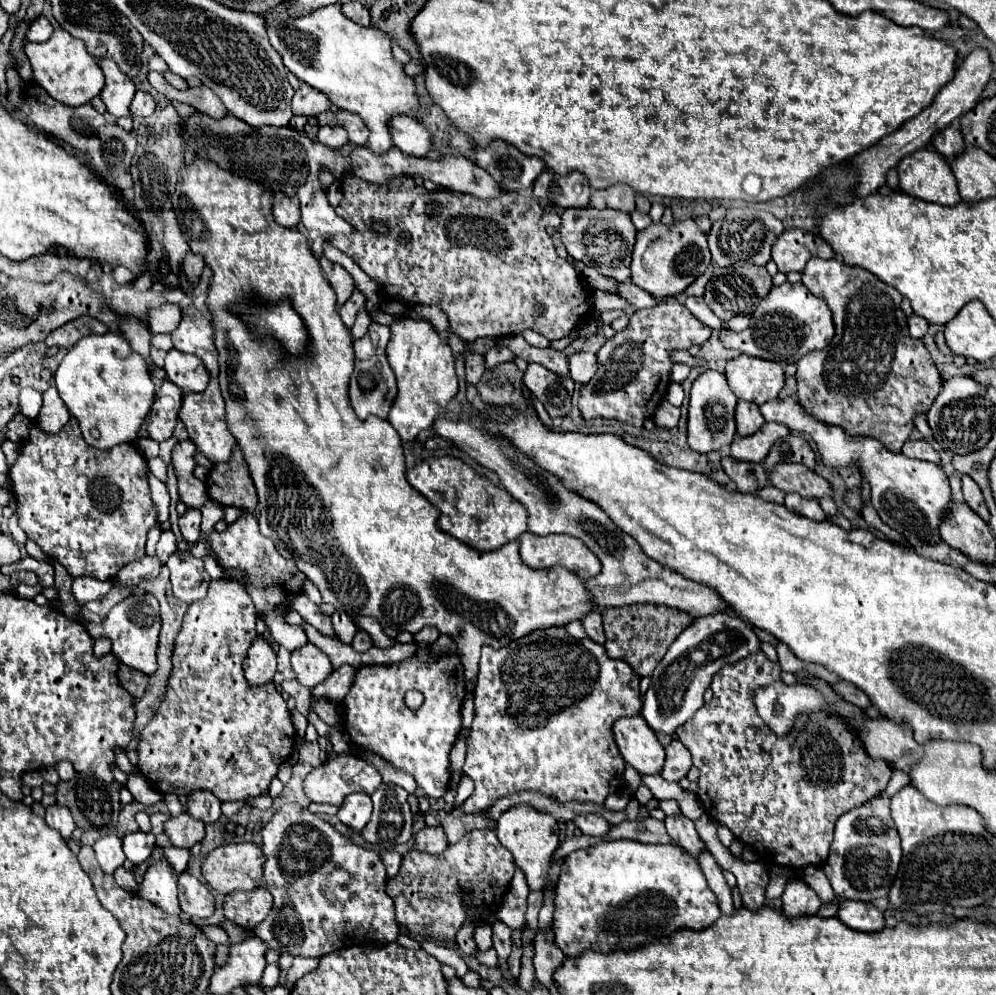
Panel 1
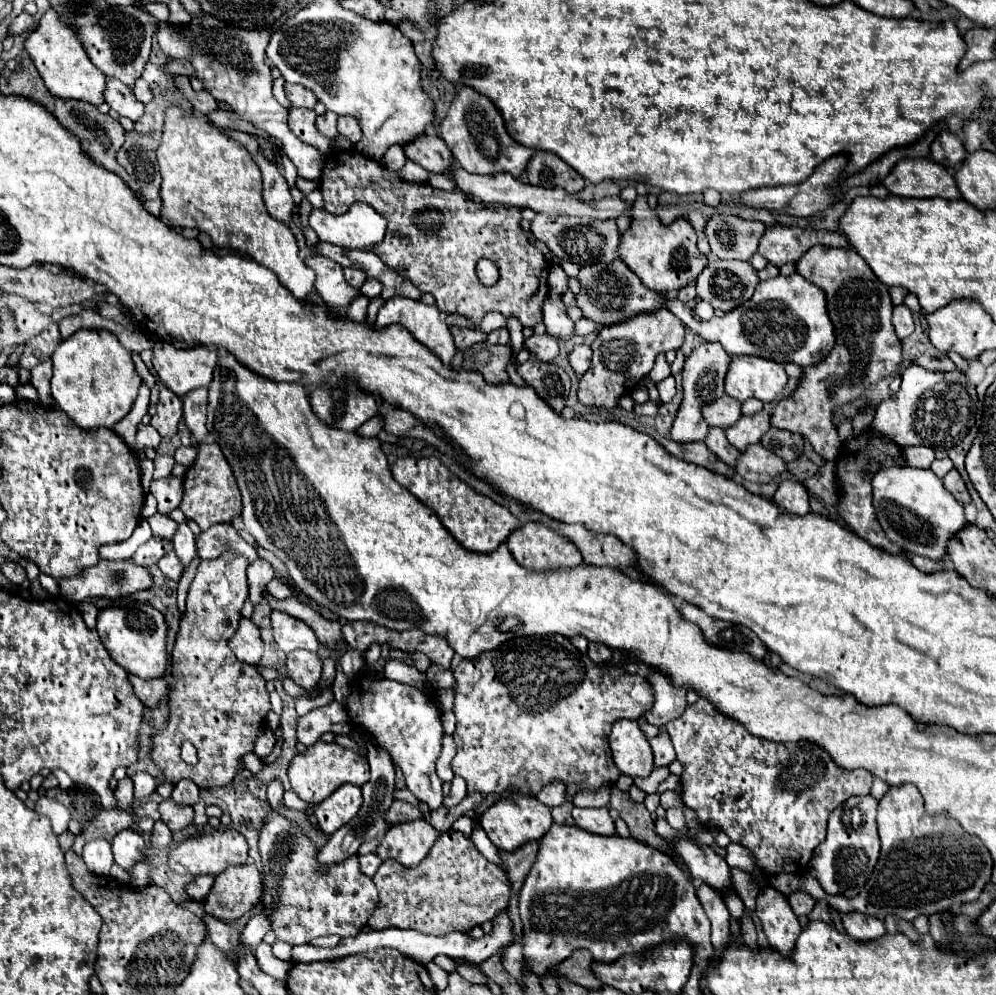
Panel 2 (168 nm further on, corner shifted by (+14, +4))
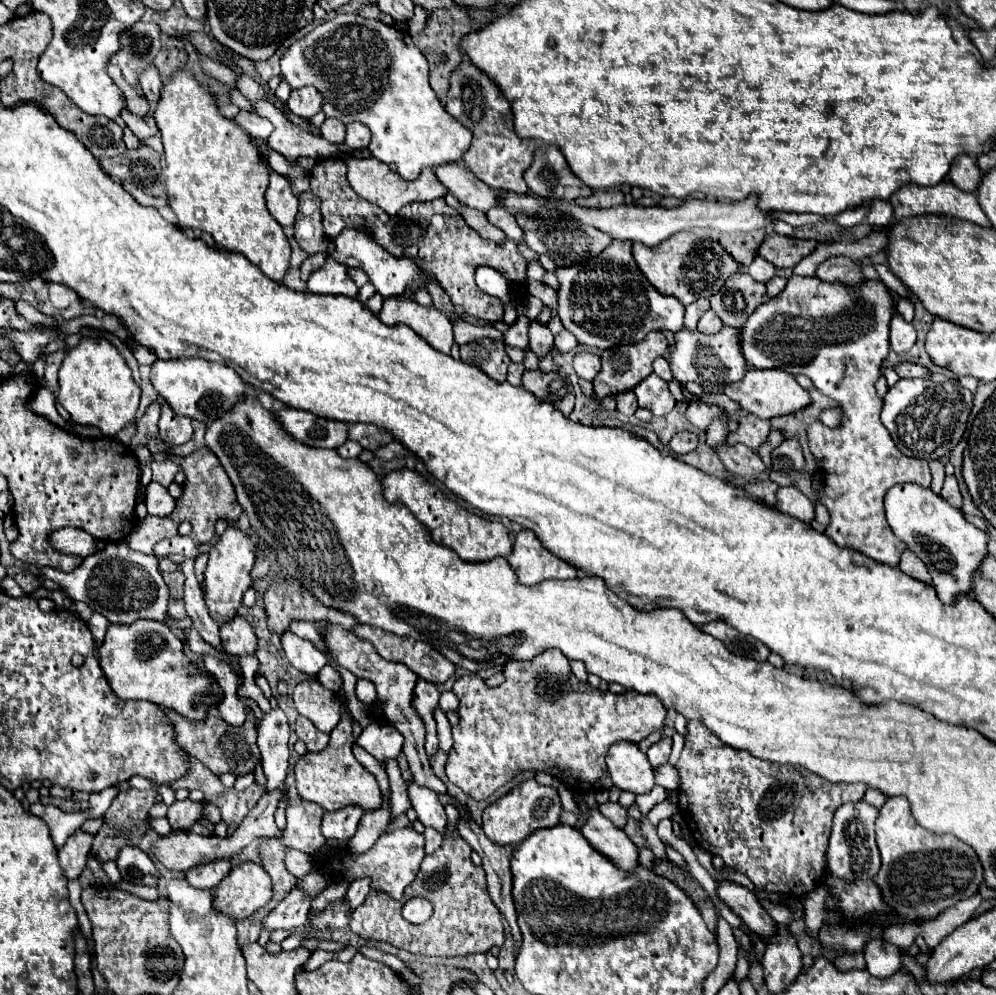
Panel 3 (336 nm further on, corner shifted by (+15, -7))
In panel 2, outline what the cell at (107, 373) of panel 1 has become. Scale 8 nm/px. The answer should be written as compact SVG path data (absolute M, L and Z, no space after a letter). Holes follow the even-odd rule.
M79 329L53 353L51 395L81 429L111 429L131 411L139 385L141 377L133 367L131 353L105 329Z

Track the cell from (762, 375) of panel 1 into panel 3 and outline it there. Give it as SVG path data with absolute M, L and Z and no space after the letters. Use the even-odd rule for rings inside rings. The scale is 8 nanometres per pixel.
M748 368L742 380L738 380L734 384L728 384L724 394L730 400L734 400L744 412L754 414L758 418L766 418L766 420L774 418L774 416L796 412L796 410L804 408L810 402L808 392L802 390L798 386L798 382L794 380L794 376L790 376L784 370L756 370L756 368Z

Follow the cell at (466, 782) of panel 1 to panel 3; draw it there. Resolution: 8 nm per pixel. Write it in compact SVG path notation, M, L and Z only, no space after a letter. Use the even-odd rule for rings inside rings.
M446 804L444 810L448 816L448 828L442 846L424 858L416 880L404 890L402 900L390 898L384 890L372 890L364 904L352 912L350 930L354 934L370 942L388 942L396 948L424 956L466 956L504 944L502 916L486 892L486 874L482 866L476 866L470 860L472 848L458 834L460 814L454 804ZM414 896L426 898L434 906L432 918L418 926L402 918L404 902Z

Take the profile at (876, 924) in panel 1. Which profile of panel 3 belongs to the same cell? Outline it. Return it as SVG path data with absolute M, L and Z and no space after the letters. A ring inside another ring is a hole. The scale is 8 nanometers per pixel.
M870 938L864 944L864 958L866 958L868 972L872 976L888 978L888 976L896 974L902 968L900 948L886 942L884 938Z

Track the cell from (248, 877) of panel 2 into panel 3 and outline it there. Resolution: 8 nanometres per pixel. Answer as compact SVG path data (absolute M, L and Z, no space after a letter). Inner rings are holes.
M238 864L214 890L214 910L232 920L246 920L272 898L270 878L260 864Z

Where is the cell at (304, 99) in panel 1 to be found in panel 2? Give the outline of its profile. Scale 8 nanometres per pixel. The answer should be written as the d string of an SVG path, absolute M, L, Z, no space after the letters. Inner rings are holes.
M285 83L285 93L287 93L287 99L291 101L291 105L295 105L295 107L309 107L309 109L313 109L315 103L317 103L317 97L313 97L313 91L305 89L303 85Z

